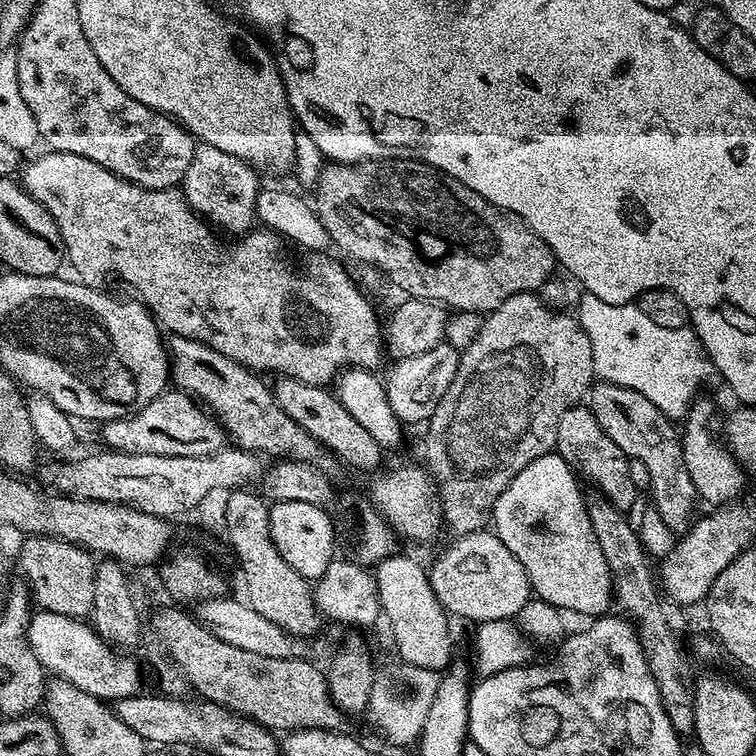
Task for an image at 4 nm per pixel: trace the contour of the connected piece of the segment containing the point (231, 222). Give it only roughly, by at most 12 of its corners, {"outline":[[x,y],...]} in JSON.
{"outline":[[197,143],[180,189],[232,236],[253,227],[257,169]]}

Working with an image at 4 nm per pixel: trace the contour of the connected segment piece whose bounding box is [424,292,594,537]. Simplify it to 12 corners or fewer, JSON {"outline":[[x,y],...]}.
{"outline":[[535,292],[483,317],[426,421],[443,523],[481,531],[594,383]]}

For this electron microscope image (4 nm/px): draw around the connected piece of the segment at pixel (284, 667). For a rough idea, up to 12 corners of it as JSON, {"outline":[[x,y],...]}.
{"outline":[[191,611],[152,632],[197,697],[276,734],[340,730],[311,659],[230,646]]}

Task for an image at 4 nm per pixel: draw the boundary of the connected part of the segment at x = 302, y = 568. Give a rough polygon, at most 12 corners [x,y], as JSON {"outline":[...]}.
{"outline":[[275,501],[278,554],[310,582],[334,559],[338,532],[325,509]]}

